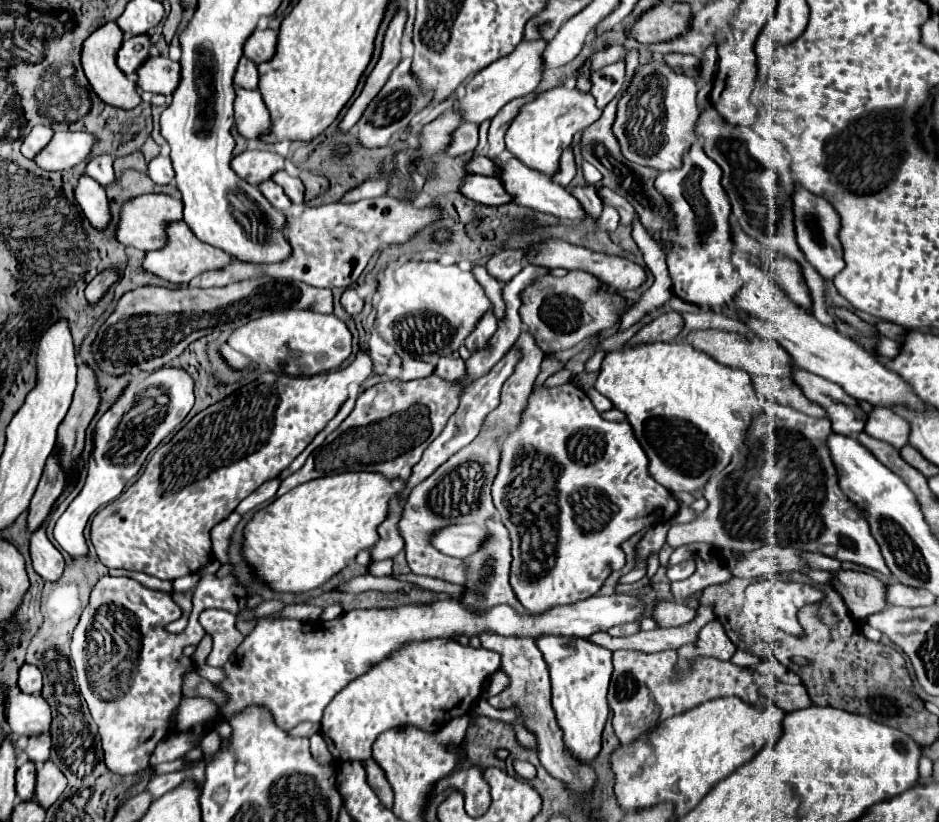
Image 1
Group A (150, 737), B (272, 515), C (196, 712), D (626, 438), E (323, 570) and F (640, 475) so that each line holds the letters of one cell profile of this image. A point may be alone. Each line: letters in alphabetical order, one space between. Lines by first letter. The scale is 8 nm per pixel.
A
B E
C
D F

